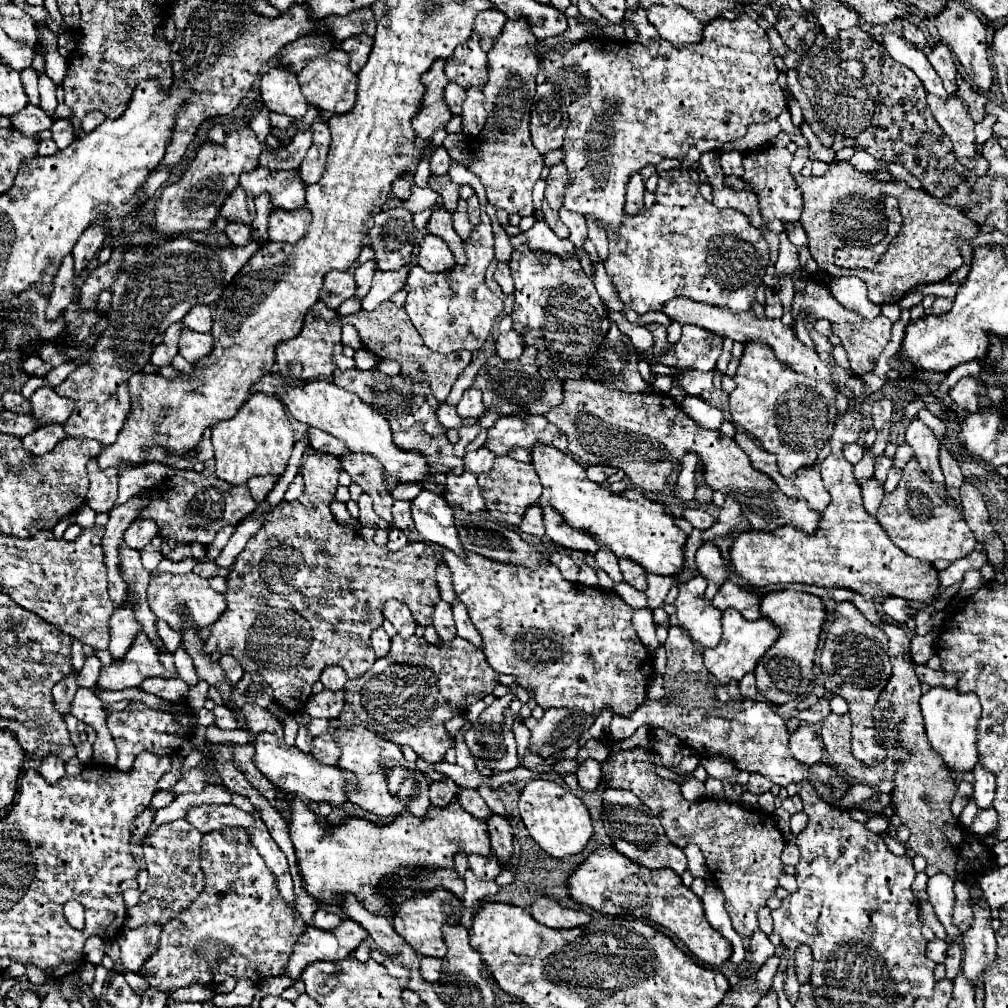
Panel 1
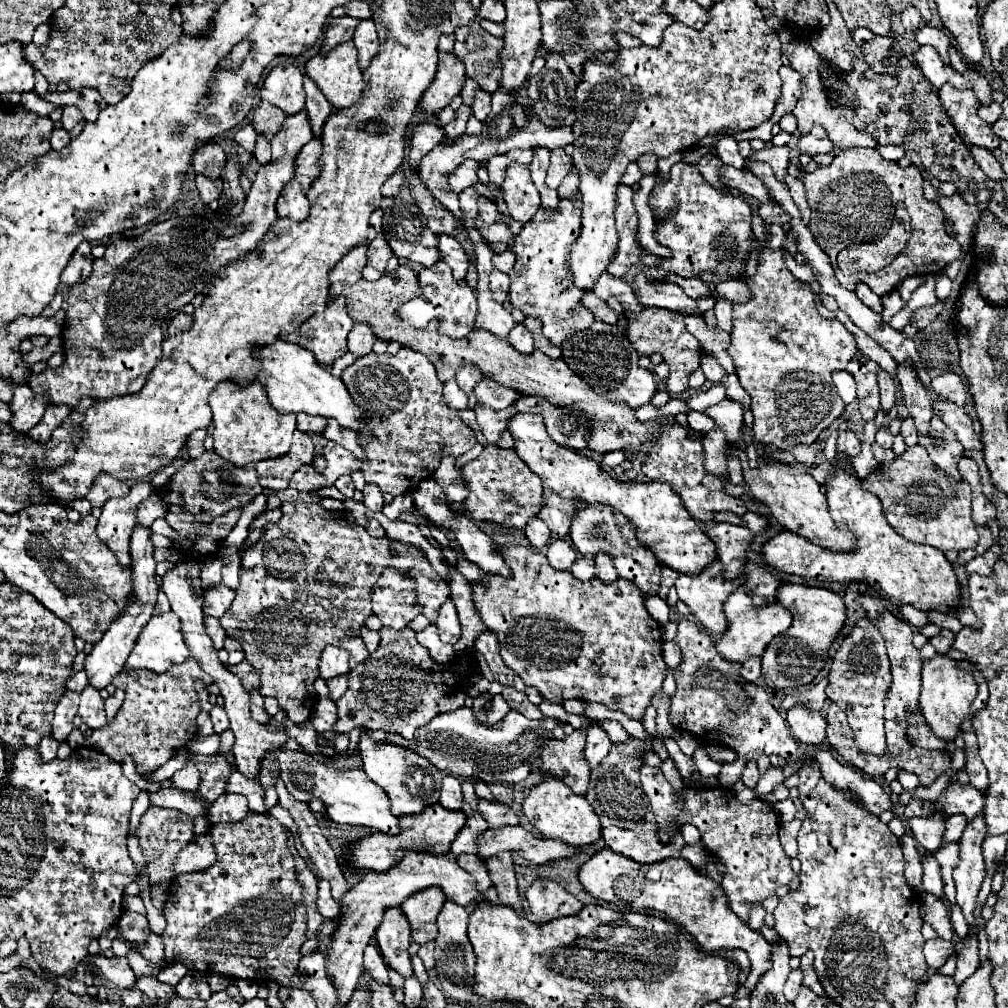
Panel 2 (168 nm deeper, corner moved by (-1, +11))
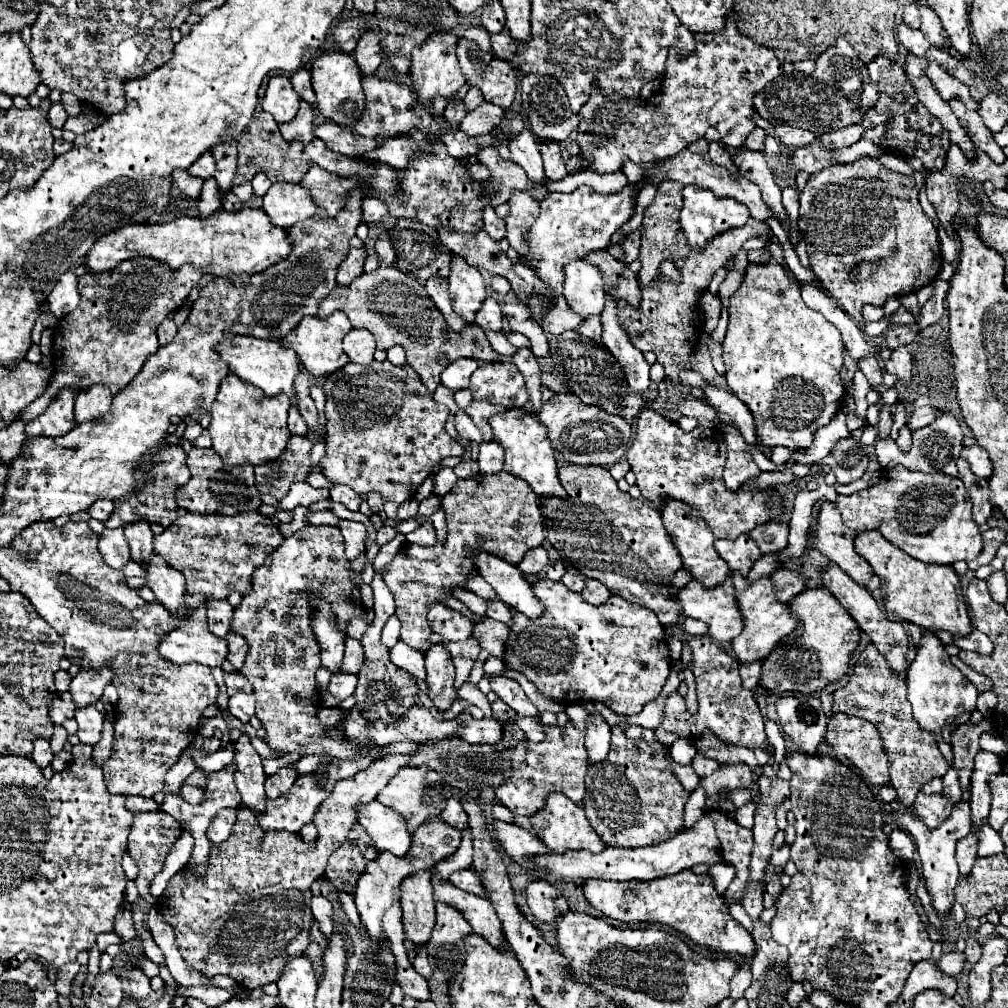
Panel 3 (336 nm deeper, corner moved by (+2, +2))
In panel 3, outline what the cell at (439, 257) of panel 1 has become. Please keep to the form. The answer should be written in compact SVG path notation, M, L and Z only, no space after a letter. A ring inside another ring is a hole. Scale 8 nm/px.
M454 256L448 284L454 312L472 324L476 312L484 304L484 298L488 298L482 274L474 266L466 264L460 256Z

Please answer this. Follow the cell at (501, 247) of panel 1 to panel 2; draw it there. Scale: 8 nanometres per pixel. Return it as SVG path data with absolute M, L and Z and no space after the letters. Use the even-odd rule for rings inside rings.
M511 249L503 251L501 255L493 255L493 267L495 267L495 269L501 269L501 271L505 271L505 273L511 271L513 261L515 261L515 253L513 253Z

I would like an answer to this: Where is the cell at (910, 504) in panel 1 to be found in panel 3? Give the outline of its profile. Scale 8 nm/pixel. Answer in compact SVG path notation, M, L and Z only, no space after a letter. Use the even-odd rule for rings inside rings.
M896 466L892 470L884 470L876 486L854 492L850 496L838 496L834 504L838 506L842 514L842 522L848 528L856 532L880 530L888 542L892 542L912 558L928 564L954 564L958 560L972 560L982 552L982 534L978 524L972 518L970 494L964 488L964 482L960 478L952 478L948 474L940 474L940 472L924 474L924 472L906 470L904 466Z

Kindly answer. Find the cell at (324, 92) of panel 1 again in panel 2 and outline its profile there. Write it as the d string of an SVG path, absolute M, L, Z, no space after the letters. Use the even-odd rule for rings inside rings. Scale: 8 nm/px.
M351 41L337 45L327 55L311 57L305 63L305 73L335 109L355 105L365 89L363 73L357 63L357 49Z

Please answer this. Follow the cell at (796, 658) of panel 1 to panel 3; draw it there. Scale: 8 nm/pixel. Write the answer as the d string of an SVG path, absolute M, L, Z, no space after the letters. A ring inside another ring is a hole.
M826 588L806 590L798 594L794 602L788 606L792 610L792 616L804 624L804 634L772 650L772 654L762 662L760 684L774 694L780 692L814 694L824 686L842 680L848 674L850 656L860 642L860 628L846 614L846 608L842 608L840 602Z

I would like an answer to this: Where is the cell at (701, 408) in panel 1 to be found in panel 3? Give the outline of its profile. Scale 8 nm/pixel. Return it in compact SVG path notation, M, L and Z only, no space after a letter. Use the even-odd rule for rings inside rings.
M554 394L538 414L540 422L548 428L548 438L552 448L562 454L562 458L570 464L600 464L612 466L626 456L630 446L632 428L630 424L620 418L608 414L604 408L594 404L584 404L576 394Z

